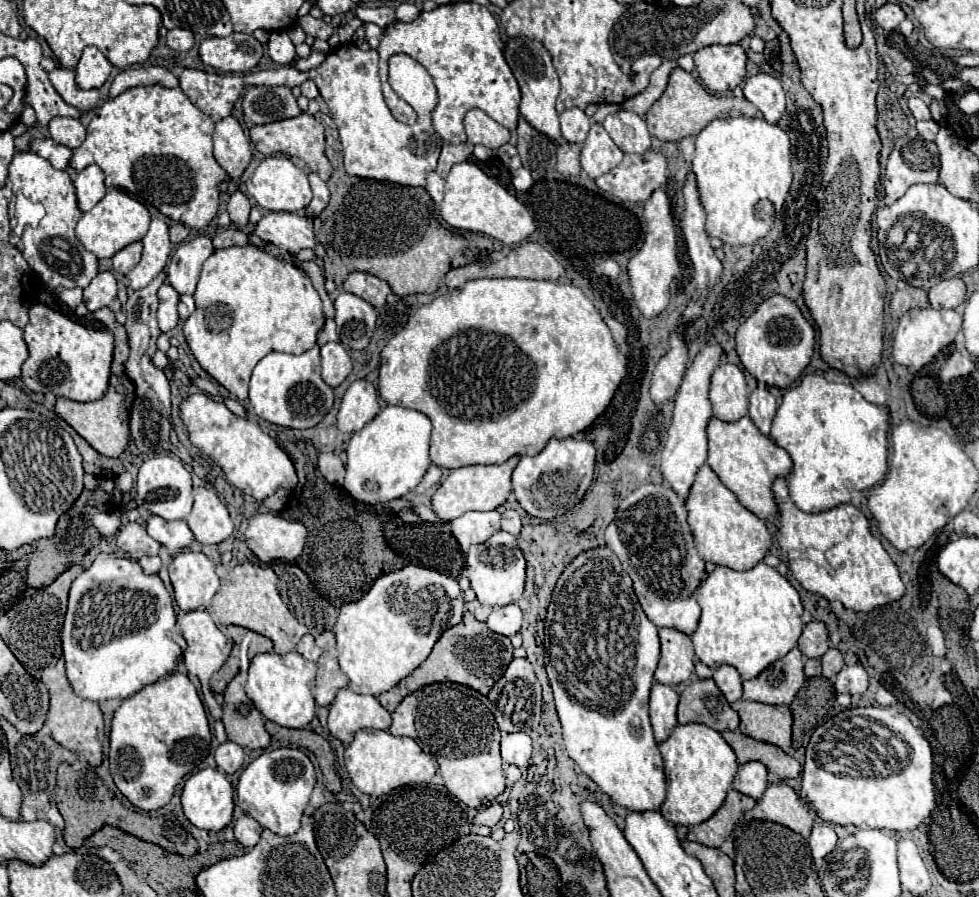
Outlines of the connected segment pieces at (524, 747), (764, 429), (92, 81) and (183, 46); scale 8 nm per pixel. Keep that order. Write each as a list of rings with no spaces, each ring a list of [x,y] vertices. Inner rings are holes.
[[[525,731],[501,735],[501,757],[509,765],[525,767],[531,759],[531,737]]]
[[[757,387],[749,397],[749,417],[763,435],[769,435],[775,411],[777,411],[775,397],[765,387]]]
[[[85,47],[77,65],[77,83],[81,89],[99,89],[111,73],[109,59],[97,47]]]
[[[171,29],[167,33],[167,47],[173,51],[189,51],[193,47],[193,33],[187,29]]]

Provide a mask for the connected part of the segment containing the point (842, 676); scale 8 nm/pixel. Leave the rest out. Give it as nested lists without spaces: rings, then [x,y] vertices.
[[[845,665],[835,681],[835,691],[837,693],[849,693],[849,695],[861,695],[869,687],[869,677],[867,671],[861,665]]]

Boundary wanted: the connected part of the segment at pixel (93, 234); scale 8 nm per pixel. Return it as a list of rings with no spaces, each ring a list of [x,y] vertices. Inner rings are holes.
[[[109,189],[107,195],[91,211],[83,213],[75,227],[75,233],[87,251],[91,251],[97,259],[107,259],[113,257],[123,247],[127,247],[129,243],[141,241],[145,237],[145,231],[149,229],[149,219],[151,217],[145,205],[131,199],[119,189]]]

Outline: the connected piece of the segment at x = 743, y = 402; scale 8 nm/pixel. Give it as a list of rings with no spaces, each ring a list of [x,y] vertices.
[[[721,363],[711,377],[709,401],[713,405],[713,417],[733,423],[747,415],[747,383],[737,365]]]

